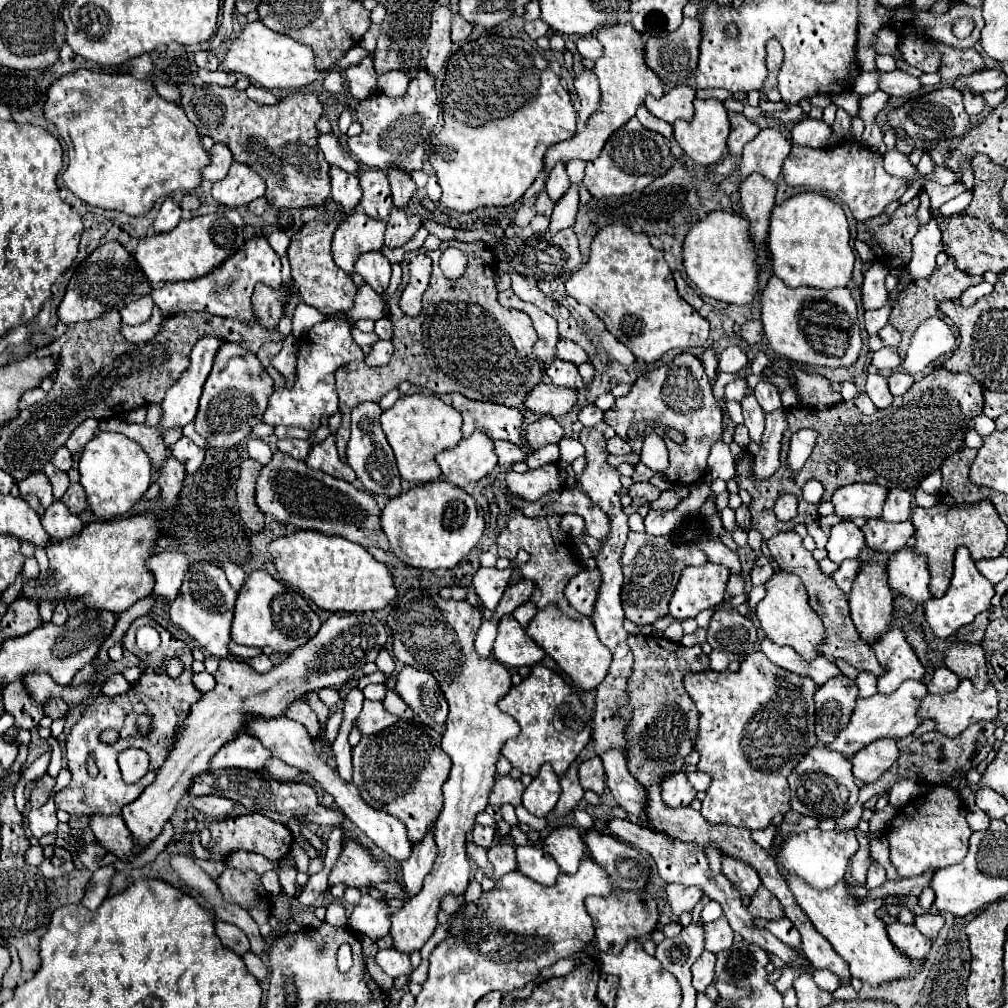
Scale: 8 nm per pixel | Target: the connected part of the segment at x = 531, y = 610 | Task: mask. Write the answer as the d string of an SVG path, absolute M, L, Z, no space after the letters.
M528 600L526 604L518 606L518 608L514 610L514 614L512 614L512 616L514 616L514 618L518 618L518 622L526 628L526 626L528 626L528 622L536 616L536 612L538 612L538 606L536 606L534 602L530 602L530 600Z

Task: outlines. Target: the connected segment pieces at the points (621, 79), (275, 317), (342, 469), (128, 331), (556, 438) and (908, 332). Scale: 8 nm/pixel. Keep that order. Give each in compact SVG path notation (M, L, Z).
M616 24L616 26L600 26L598 28L598 40L604 46L602 56L596 60L594 74L598 76L600 84L600 108L592 118L588 118L588 124L582 132L576 132L574 138L566 142L558 142L548 148L544 156L544 172L550 174L554 164L568 164L570 160L594 160L600 150L604 148L604 142L610 138L612 132L616 132L620 126L624 126L638 110L640 104L644 104L644 98L650 94L654 98L660 98L664 94L662 80L644 64L642 50L644 40L642 36L630 26L630 24Z
M258 284L254 294L254 312L258 318L256 322L262 324L264 328L276 328L282 318L282 304L290 294L294 292L290 292L286 286L282 286L280 290L274 290L270 286Z
M332 434L326 440L312 444L312 450L306 458L306 464L314 470L322 470L326 474L332 474L334 478L342 478L342 480L348 480L348 482L352 478L356 478L356 472L338 458Z
M154 305L152 316L148 322L138 324L138 326L126 326L126 324L122 324L122 336L134 344L142 344L146 340L154 338L162 330L164 320L165 317L162 315L160 309Z
M542 416L540 422L526 426L526 442L530 448L542 448L550 442L560 442L562 436L562 426L552 416Z
M948 260L944 266L936 268L928 280L914 280L914 282L900 294L898 304L896 304L896 308L892 310L892 314L890 314L890 324L902 334L902 342L900 342L900 346L898 346L898 352L902 360L906 356L907 349L910 345L910 338L912 338L916 326L918 326L924 318L931 316L941 317L952 326L952 320L940 312L938 304L944 302L944 300L958 300L960 294L962 294L962 290L966 290L968 286L974 286L974 284L978 284L978 282L982 282L982 280L984 280L982 276L970 276L970 274L964 274L964 272L956 272L956 266L954 266L952 260Z

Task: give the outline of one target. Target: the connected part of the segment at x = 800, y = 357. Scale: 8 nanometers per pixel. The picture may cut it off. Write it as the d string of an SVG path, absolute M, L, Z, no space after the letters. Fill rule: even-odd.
M772 276L760 296L760 302L764 334L772 350L782 358L792 364L826 368L848 368L856 364L862 348L862 330L856 314L856 302L848 288L788 288L780 278Z

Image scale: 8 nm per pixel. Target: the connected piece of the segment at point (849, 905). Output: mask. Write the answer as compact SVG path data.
M788 876L786 880L788 880L788 886L790 886L796 902L808 914L814 928L832 944L836 954L840 954L840 958L844 958L844 962L848 962L852 978L858 978L862 984L878 986L878 984L886 984L890 980L912 978L924 968L924 960L908 958L908 956L900 954L900 950L896 950L896 946L892 946L892 940L888 938L888 932L886 932L886 924L876 916L876 910L882 908L882 902L872 900L872 902L860 904L858 900L848 898L846 882L840 882L832 890L818 892L796 876Z

